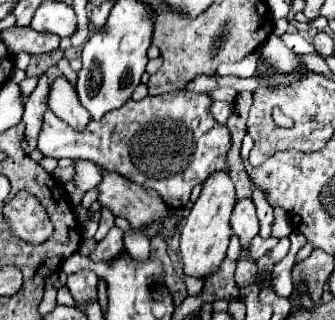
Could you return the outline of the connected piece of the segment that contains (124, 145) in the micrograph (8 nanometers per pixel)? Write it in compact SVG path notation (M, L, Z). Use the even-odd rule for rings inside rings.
M181 90L177 94L161 94L161 96L147 96L139 102L125 102L125 106L105 114L101 122L91 120L85 132L77 132L69 128L61 118L57 118L51 110L45 112L43 128L37 138L37 150L49 158L85 158L91 162L101 164L109 172L117 172L123 178L155 190L171 208L183 208L189 202L189 194L197 184L203 184L213 172L229 172L227 152L231 150L231 134L227 126L215 122L209 114L211 98L207 92L189 92Z

